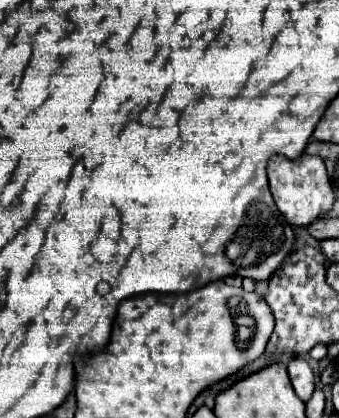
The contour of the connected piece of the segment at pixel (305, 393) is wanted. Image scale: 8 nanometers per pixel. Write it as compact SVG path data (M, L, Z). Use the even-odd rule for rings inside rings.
M294 357L288 363L288 375L290 375L290 381L292 381L292 387L294 387L296 395L302 401L308 401L312 397L314 389L316 389L314 373L312 373L310 365L302 357Z

